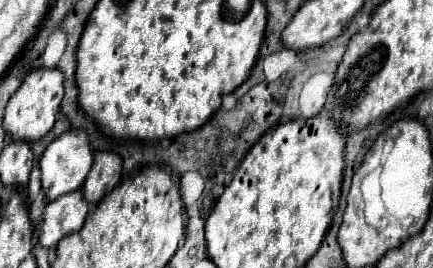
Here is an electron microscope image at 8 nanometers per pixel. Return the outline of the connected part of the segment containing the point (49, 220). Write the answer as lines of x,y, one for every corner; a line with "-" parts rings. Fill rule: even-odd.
81,190
63,194
61,198
49,202
41,220
35,224
39,244
43,248
57,246
57,242
63,236
83,226
87,212
89,212
89,204
85,202

